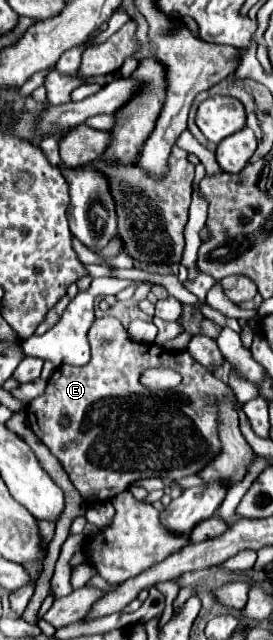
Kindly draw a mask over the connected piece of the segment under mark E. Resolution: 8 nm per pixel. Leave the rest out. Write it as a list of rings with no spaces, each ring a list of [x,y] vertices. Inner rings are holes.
[[[102,316],[96,318],[90,332],[88,342],[92,350],[92,358],[84,366],[60,366],[54,376],[48,380],[46,392],[40,398],[34,398],[28,406],[28,422],[34,434],[48,446],[48,450],[60,460],[62,468],[70,476],[70,482],[82,494],[86,504],[112,500],[116,494],[128,490],[134,480],[144,478],[170,478],[178,480],[190,474],[196,474],[216,452],[220,452],[220,440],[216,440],[216,412],[212,412],[212,396],[230,396],[234,400],[234,392],[222,380],[214,378],[208,368],[198,364],[188,350],[164,350],[156,344],[142,344],[128,338],[124,326],[112,318]],[[146,368],[172,368],[182,376],[182,382],[172,390],[146,392],[140,384],[140,372]],[[60,416],[70,416],[68,428],[60,428]]]

